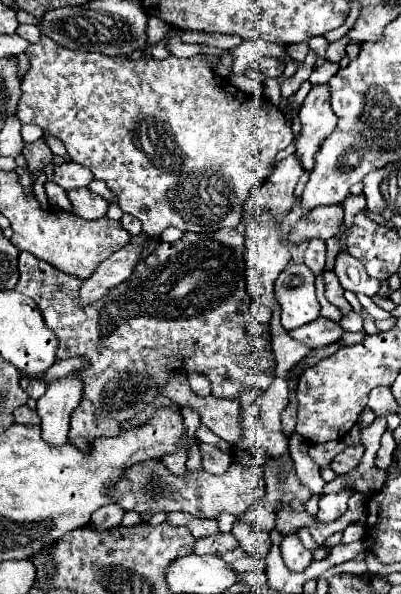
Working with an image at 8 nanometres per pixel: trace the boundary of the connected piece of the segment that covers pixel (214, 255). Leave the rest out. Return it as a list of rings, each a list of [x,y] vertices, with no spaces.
[[[294,153],[286,157],[276,165],[270,179],[252,191],[246,203],[246,215],[238,229],[214,233],[184,233],[184,237],[176,243],[160,243],[152,255],[138,263],[136,271],[124,283],[120,283],[120,287],[114,287],[108,295],[104,295],[104,299],[98,299],[84,309],[78,307],[78,289],[82,283],[80,279],[56,271],[56,267],[42,259],[36,259],[28,251],[20,251],[20,279],[16,283],[16,291],[30,295],[36,301],[44,323],[56,333],[58,359],[82,355],[90,361],[90,367],[86,371],[80,371],[80,377],[84,379],[84,399],[72,413],[70,421],[70,439],[76,447],[86,449],[86,445],[90,445],[100,435],[118,435],[122,427],[120,423],[142,411],[174,369],[180,369],[184,373],[204,373],[212,381],[212,395],[226,399],[238,399],[246,387],[259,387],[262,394],[272,385],[276,359],[272,355],[270,342],[266,336],[250,336],[246,329],[250,323],[248,303],[252,299],[246,291],[244,279],[244,221],[252,219],[252,215],[256,215],[256,211],[262,211],[264,207],[268,207],[270,211],[278,209],[282,215],[286,215],[294,203],[294,187],[302,173],[304,167],[298,155]]]

